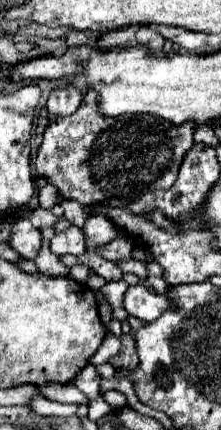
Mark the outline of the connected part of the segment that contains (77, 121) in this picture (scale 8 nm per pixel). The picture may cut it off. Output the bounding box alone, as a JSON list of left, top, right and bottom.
[36,91,194,207]

